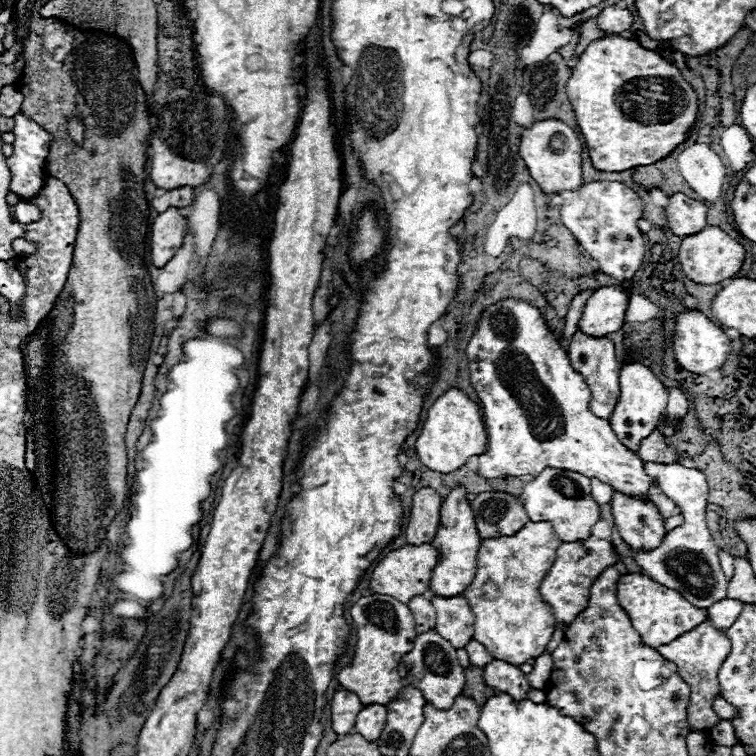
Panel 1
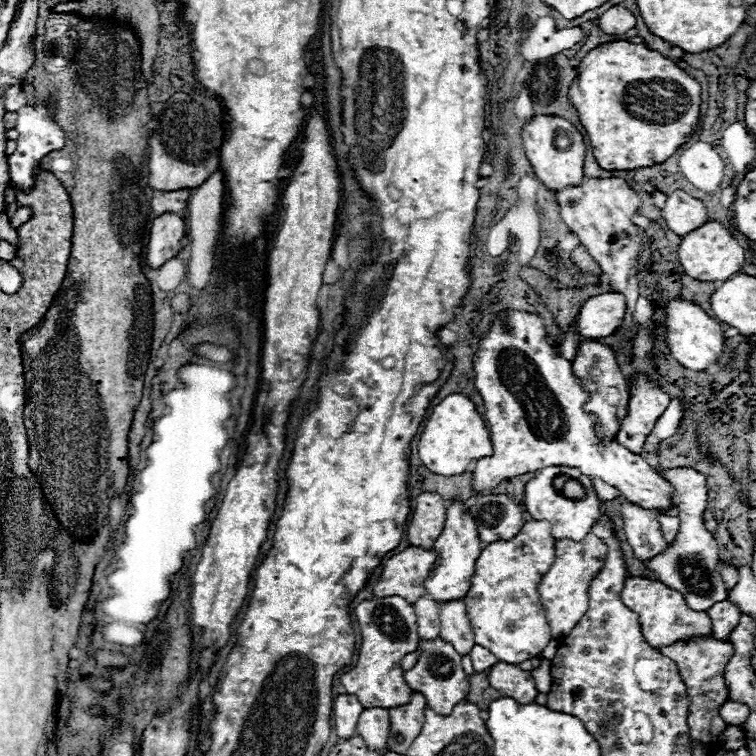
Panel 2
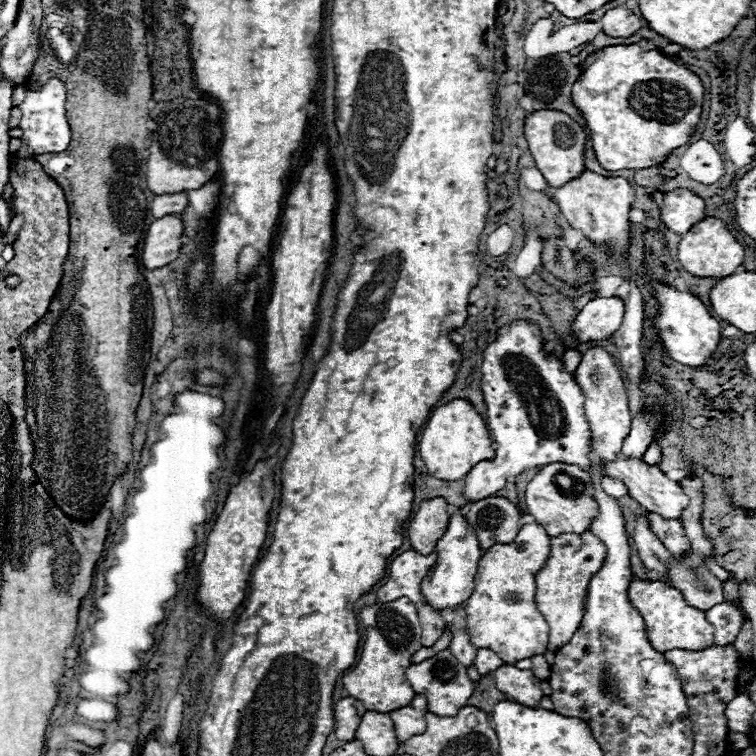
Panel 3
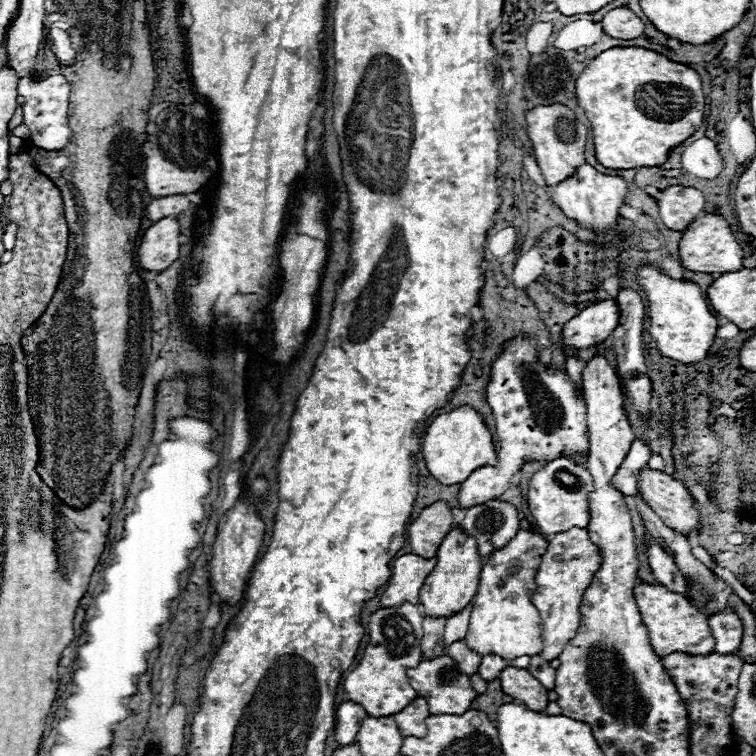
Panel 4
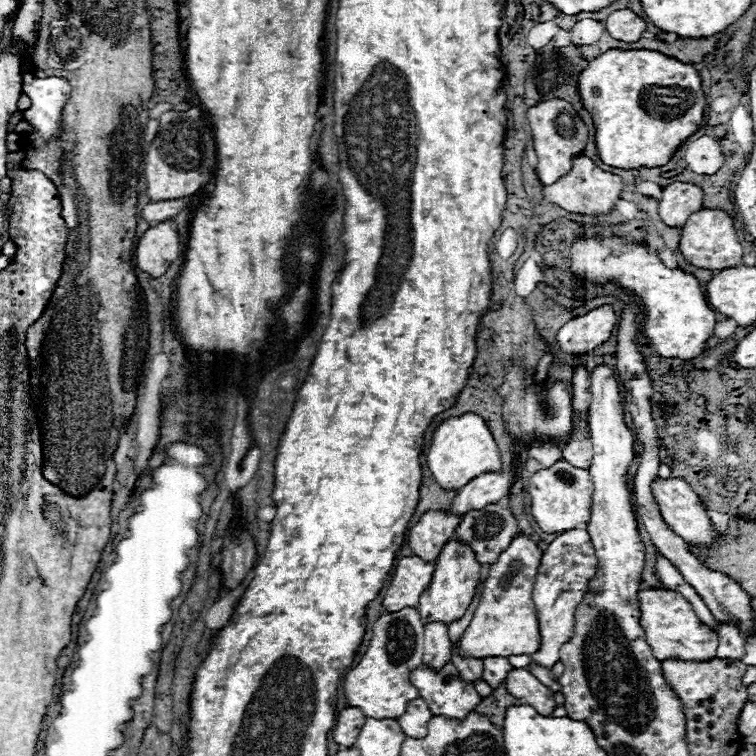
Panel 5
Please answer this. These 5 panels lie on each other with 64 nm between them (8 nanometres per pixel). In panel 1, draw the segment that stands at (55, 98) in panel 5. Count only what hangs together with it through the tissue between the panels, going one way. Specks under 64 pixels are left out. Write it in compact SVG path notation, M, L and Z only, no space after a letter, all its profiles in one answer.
M22 114L14 116L14 152L6 158L12 174L10 192L22 200L30 200L40 194L46 176L46 156L50 148L50 134Z

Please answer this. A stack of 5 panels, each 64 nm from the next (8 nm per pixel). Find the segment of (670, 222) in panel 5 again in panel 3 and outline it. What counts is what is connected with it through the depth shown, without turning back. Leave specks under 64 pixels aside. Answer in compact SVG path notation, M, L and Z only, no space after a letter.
M676 188L664 194L664 206L660 208L662 222L676 234L686 234L694 224L706 218L704 200L684 188Z

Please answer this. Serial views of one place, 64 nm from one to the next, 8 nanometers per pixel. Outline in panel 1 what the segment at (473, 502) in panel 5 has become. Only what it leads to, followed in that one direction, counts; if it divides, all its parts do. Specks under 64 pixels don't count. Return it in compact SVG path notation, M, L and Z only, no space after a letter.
M504 298L484 308L478 318L476 332L466 346L470 382L482 402L482 416L488 434L488 448L480 454L478 474L486 480L540 474L544 468L562 468L578 472L586 478L598 478L624 494L636 494L648 500L646 490L652 478L644 472L642 460L630 452L610 428L610 424L594 416L588 408L590 390L572 366L560 340L548 328L542 312L526 300Z

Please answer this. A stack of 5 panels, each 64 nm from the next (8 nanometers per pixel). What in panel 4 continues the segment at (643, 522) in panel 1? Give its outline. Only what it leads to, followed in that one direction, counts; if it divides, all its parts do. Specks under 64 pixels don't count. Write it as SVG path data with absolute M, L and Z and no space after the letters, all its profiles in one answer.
M648 542L646 552L648 552L648 564L652 568L652 574L656 576L656 582L686 596L686 582L678 570L674 558L656 542Z

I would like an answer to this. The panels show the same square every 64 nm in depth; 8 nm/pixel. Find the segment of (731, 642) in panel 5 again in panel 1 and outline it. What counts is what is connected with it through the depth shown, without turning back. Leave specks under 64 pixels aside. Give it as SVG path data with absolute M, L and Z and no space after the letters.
M732 598L718 600L708 608L708 614L710 614L714 626L720 628L720 630L728 630L736 622L740 612L742 612L742 602L732 600Z

